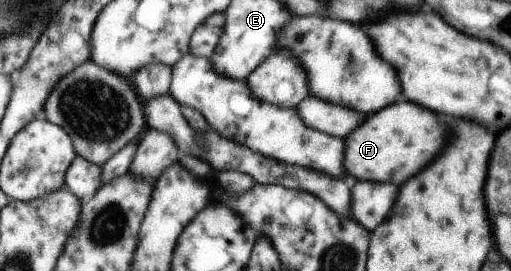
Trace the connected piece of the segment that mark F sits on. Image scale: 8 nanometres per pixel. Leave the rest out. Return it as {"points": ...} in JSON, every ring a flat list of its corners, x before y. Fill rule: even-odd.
{"points":[[402,101,370,115,348,135,348,155,344,159,344,169,350,173,352,180,356,177,360,181,384,181,402,185,408,177,426,167,444,145,446,125,438,123,436,115,432,115,428,109]]}

